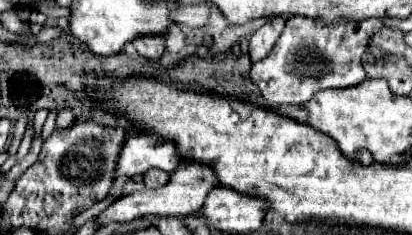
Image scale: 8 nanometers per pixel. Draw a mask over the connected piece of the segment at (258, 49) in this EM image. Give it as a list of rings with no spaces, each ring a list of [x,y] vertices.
[[[272,17],[266,25],[262,25],[252,37],[250,37],[250,59],[260,61],[260,57],[266,57],[274,45],[274,41],[280,37],[284,29],[282,17]]]

